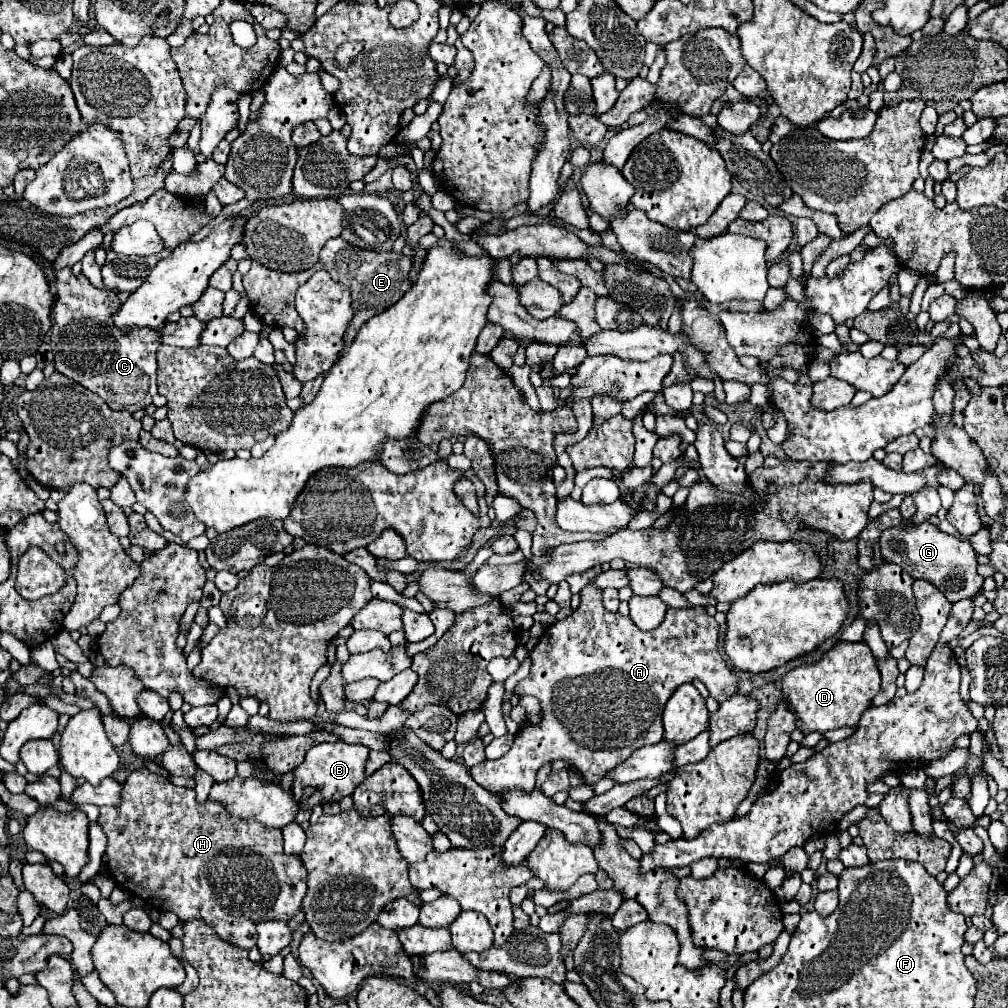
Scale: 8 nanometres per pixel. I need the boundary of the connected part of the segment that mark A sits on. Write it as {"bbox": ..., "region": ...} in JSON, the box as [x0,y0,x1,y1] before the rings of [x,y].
{"bbox":[470,586,738,794],"region":[[[586,586],[580,592],[580,606],[562,622],[554,622],[540,636],[536,648],[530,652],[532,668],[530,674],[516,684],[518,696],[534,696],[542,706],[542,720],[538,724],[526,724],[518,730],[512,748],[498,760],[480,762],[470,768],[472,778],[494,794],[506,794],[514,788],[532,792],[536,784],[536,774],[542,766],[564,760],[570,768],[578,770],[588,786],[606,778],[620,762],[624,762],[640,746],[656,744],[662,740],[662,710],[672,692],[694,678],[702,680],[710,690],[712,698],[726,702],[736,692],[738,678],[732,676],[724,658],[718,652],[718,624],[706,612],[706,608],[670,608],[666,610],[664,622],[650,630],[642,632],[636,628],[632,618],[612,614],[604,610],[600,590]]]}

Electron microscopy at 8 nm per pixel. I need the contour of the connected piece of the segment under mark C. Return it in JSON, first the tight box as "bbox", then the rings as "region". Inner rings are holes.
{"bbox":[52,268,158,412],"region":[[[64,268],[56,272],[56,306],[54,306],[54,316],[56,322],[52,326],[52,352],[54,352],[54,362],[56,370],[82,386],[86,386],[90,392],[96,392],[112,410],[126,410],[126,412],[136,412],[152,404],[152,398],[156,396],[156,350],[158,350],[158,332],[156,330],[136,330],[136,334],[128,334],[130,338],[124,338],[116,326],[112,326],[110,314],[120,306],[120,300],[116,292],[102,290],[90,284],[90,280],[84,274],[74,276],[70,268]]]}

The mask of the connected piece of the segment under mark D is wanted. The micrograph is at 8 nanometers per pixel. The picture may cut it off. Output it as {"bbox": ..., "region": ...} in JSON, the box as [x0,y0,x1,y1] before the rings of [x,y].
{"bbox":[782,642,880,734],"region":[[[838,642],[818,662],[802,664],[782,676],[782,694],[796,714],[796,726],[804,734],[810,734],[814,730],[826,732],[842,726],[856,726],[862,712],[872,706],[872,698],[878,694],[878,690],[880,690],[880,670],[866,642]]]}

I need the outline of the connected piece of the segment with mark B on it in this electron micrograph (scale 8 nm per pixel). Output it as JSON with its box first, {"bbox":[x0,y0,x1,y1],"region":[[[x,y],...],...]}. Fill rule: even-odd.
{"bbox":[292,740,368,810],"region":[[[342,740],[338,742],[324,742],[306,752],[306,758],[300,766],[292,770],[292,792],[300,804],[300,810],[312,810],[314,806],[322,806],[326,802],[340,802],[344,796],[352,796],[356,786],[366,778],[366,760],[368,760],[366,746],[352,746]],[[312,788],[314,794],[304,798],[304,790]]]}

